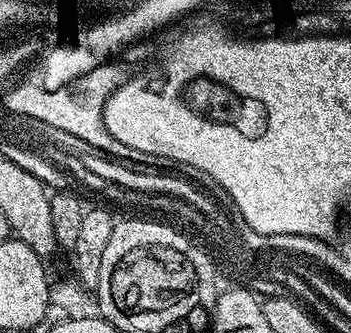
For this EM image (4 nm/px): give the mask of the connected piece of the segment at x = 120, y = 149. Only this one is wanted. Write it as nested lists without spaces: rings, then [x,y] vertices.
[[[105,60],[96,65],[92,71],[79,78],[72,79],[64,87],[60,87],[55,94],[47,93],[38,94],[38,110],[34,110],[35,123],[47,122],[50,126],[55,126],[56,131],[63,134],[69,134],[79,143],[91,146],[90,150],[105,156],[120,165],[128,168],[132,173],[140,172],[141,175],[168,176],[173,179],[187,181],[188,184],[198,189],[200,193],[215,202],[223,211],[228,214],[236,212],[236,204],[208,172],[196,168],[192,164],[184,164],[180,160],[172,160],[168,156],[156,156],[148,152],[140,152],[140,148],[128,148],[108,132],[104,124],[102,110],[106,106],[106,101],[118,91],[129,78],[132,77],[132,70],[129,70],[124,63],[119,60]]]

